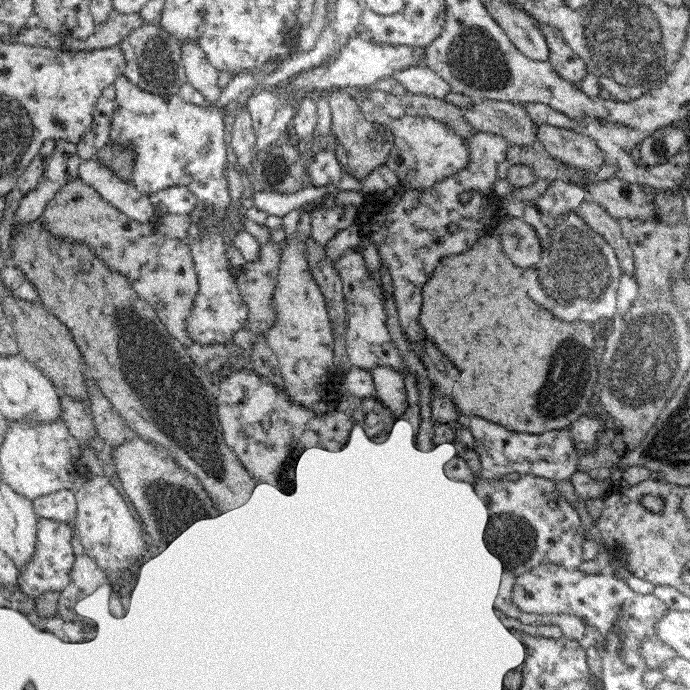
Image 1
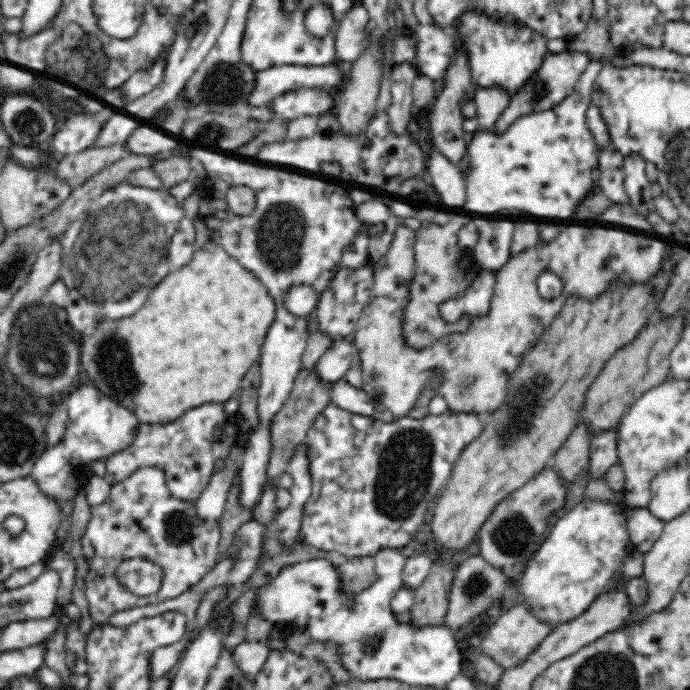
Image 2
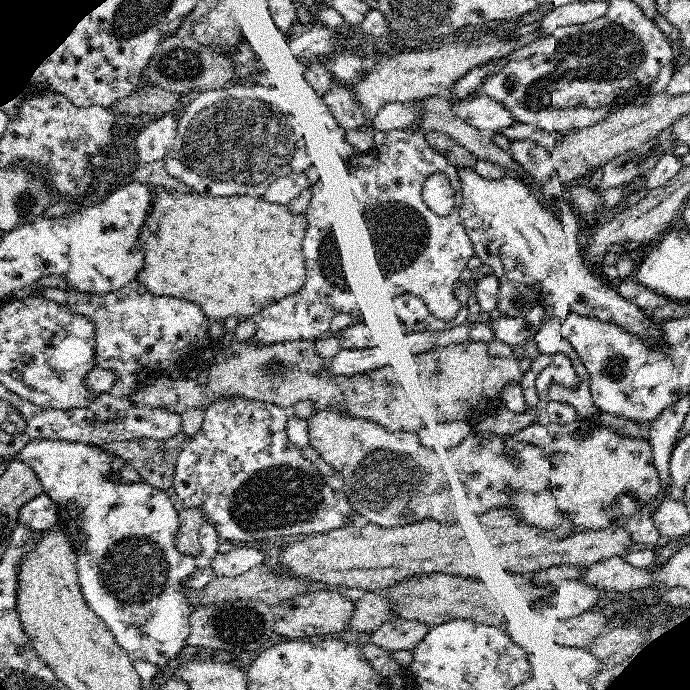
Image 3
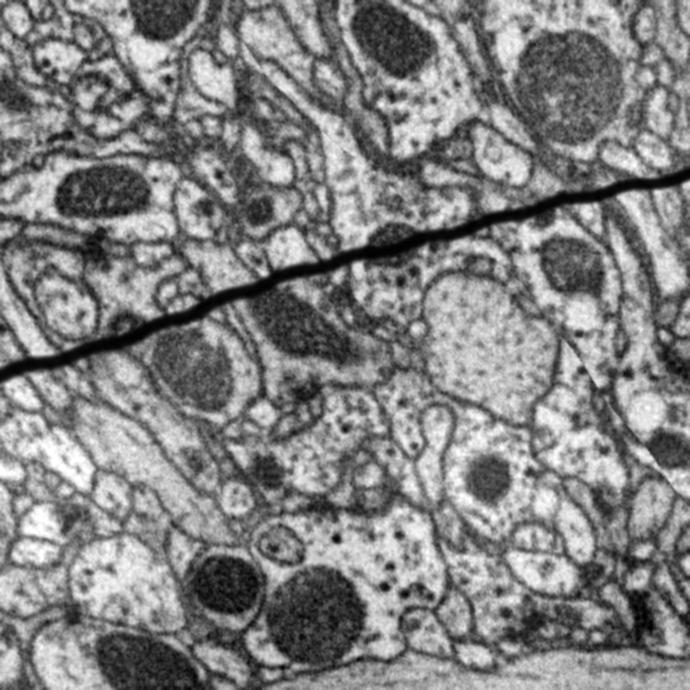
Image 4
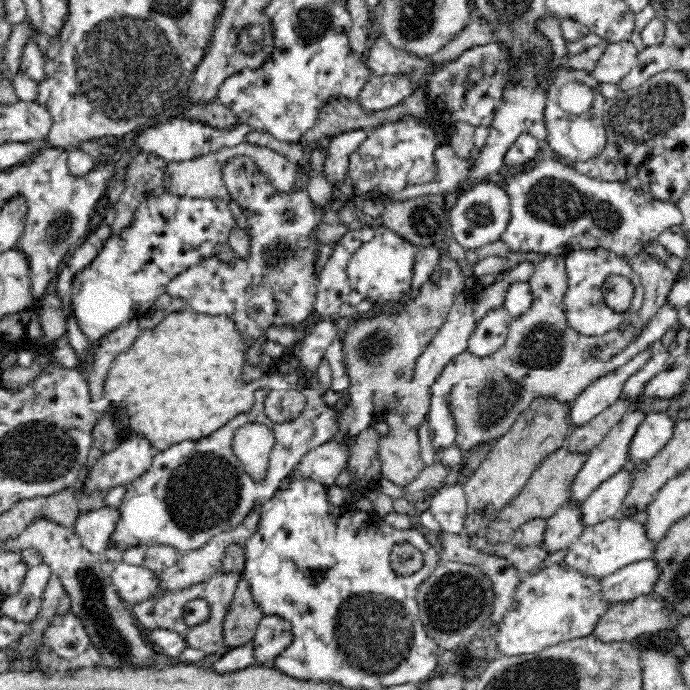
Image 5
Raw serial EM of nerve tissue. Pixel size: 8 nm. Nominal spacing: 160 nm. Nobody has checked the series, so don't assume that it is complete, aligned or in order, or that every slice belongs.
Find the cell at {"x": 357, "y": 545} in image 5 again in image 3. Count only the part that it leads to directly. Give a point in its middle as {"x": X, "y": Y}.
{"x": 133, "y": 577}

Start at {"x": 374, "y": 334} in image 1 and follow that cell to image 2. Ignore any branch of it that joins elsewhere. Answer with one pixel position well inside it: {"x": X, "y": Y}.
{"x": 339, "y": 309}

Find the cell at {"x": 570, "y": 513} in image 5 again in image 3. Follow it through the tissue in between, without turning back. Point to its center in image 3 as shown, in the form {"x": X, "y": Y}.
{"x": 397, "y": 635}

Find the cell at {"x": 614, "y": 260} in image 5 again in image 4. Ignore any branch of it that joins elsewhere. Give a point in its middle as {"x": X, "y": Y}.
{"x": 68, "y": 307}

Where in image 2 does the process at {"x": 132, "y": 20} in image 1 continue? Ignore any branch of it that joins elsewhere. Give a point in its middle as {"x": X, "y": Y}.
{"x": 596, "y": 42}

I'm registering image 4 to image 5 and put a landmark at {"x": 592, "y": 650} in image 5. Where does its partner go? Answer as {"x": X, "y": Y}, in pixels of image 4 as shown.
{"x": 96, "y": 637}

